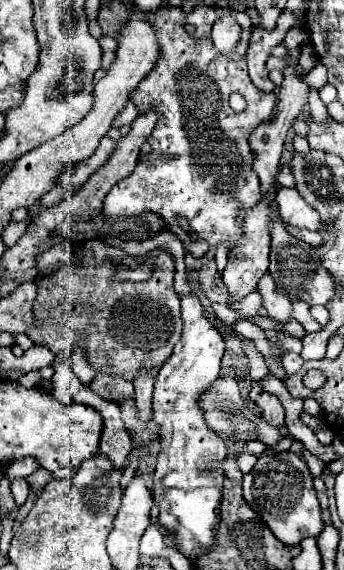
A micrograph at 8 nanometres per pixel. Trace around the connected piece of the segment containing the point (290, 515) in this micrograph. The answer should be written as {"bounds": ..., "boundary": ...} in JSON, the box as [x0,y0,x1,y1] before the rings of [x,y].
{"bounds":[243,451,325,545],"boundary":[[[291,451],[263,453],[253,471],[243,477],[243,497],[271,533],[285,545],[299,545],[307,537],[319,537],[325,527],[307,463]]]}

